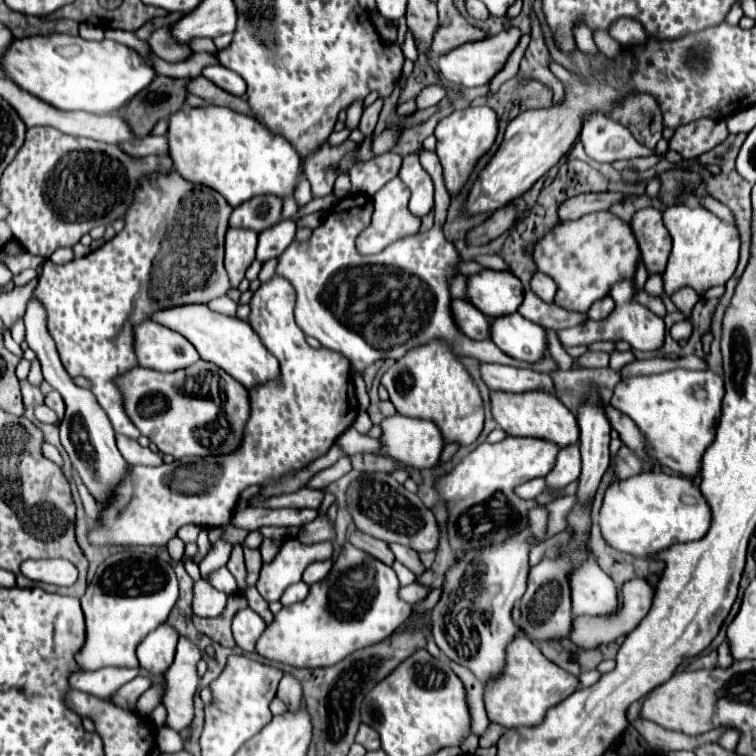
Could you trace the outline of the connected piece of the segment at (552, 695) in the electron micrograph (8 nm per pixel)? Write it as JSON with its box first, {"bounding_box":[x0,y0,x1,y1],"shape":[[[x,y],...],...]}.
{"bounding_box":[483,633,579,729],"shape":[[[523,633],[515,635],[515,639],[507,645],[505,655],[507,657],[505,657],[503,671],[485,683],[483,701],[491,723],[499,723],[507,729],[519,725],[537,725],[543,721],[549,707],[561,703],[579,685],[577,677],[563,673],[563,669],[551,663],[539,651],[539,647],[531,643],[531,639],[527,641]]]}

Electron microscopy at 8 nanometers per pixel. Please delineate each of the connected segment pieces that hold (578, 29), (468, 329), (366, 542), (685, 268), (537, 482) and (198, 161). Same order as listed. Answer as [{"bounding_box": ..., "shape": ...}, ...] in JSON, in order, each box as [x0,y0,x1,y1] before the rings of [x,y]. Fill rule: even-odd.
[{"bounding_box":[573,23,597,53],"shape":[[[577,23],[573,27],[573,37],[575,37],[575,43],[581,51],[585,51],[585,53],[595,53],[597,51],[595,41],[593,41],[593,33],[585,23]]]},{"bounding_box":[451,299,489,341],"shape":[[[451,299],[451,317],[463,335],[481,341],[489,337],[489,319],[465,299]]]},{"bounding_box":[349,529,395,565],"shape":[[[355,529],[355,531],[351,533],[349,541],[353,543],[355,547],[371,553],[371,555],[377,557],[379,561],[383,561],[385,565],[393,565],[393,563],[395,563],[395,555],[393,555],[389,543],[385,543],[385,541],[381,541],[381,539],[375,539],[375,537],[365,535],[365,533],[361,533],[361,531]]]},{"bounding_box":[663,205,739,297],"shape":[[[673,205],[663,211],[663,223],[673,239],[667,269],[663,273],[663,289],[671,297],[681,287],[691,287],[703,295],[709,287],[723,285],[735,273],[739,261],[739,231],[735,225],[723,223],[705,207]]]},{"bounding_box":[515,479,549,499],"shape":[[[533,479],[533,481],[527,481],[523,485],[519,485],[515,489],[515,495],[519,495],[521,499],[535,499],[539,493],[543,493],[545,489],[549,489],[545,485],[545,479]]]},{"bounding_box":[169,105,299,207],"shape":[[[203,105],[175,111],[169,115],[169,157],[175,171],[185,181],[207,185],[219,191],[231,207],[255,195],[293,195],[299,183],[299,155],[283,141],[271,135],[257,119],[231,111],[227,107]]]}]

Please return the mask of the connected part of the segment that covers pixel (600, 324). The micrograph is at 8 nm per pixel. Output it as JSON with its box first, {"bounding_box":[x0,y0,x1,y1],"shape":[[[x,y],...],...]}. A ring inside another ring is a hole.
{"bounding_box":[557,279,665,351],"shape":[[[625,279],[621,283],[617,283],[611,289],[611,297],[615,299],[615,311],[605,319],[605,321],[593,321],[588,319],[585,323],[571,329],[561,329],[557,331],[559,341],[569,347],[569,345],[591,345],[595,341],[627,341],[629,345],[633,345],[633,349],[637,351],[655,351],[661,349],[665,343],[665,323],[661,317],[653,315],[647,307],[633,303],[633,279]]]}

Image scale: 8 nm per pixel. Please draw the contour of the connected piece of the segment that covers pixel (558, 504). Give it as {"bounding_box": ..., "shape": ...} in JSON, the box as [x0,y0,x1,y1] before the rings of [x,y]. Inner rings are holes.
{"bounding_box":[547,495,577,537],"shape":[[[572,495],[559,498],[547,505],[547,509],[549,509],[549,527],[547,527],[549,537],[553,537],[565,529],[565,515],[576,504],[577,498]]]}

